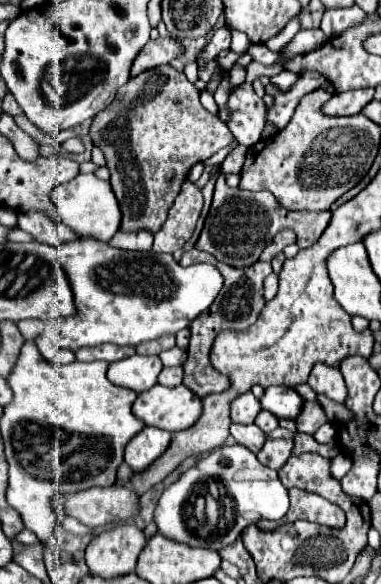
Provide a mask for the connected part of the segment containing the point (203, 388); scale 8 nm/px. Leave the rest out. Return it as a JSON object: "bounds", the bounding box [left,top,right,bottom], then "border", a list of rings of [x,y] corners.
{"bounds":[180,248,272,398],"border":[[[196,248],[184,252],[180,264],[182,266],[190,266],[196,262],[208,262],[214,264],[220,274],[224,276],[224,286],[218,294],[218,298],[212,302],[210,310],[204,310],[198,318],[194,318],[194,322],[190,324],[190,346],[188,346],[188,360],[184,362],[184,384],[200,398],[204,398],[206,394],[212,392],[222,392],[230,386],[228,378],[222,376],[218,370],[214,370],[214,366],[210,364],[210,348],[212,342],[216,338],[216,334],[220,334],[222,330],[248,330],[260,316],[262,308],[264,308],[264,278],[272,272],[270,262],[256,262],[248,268],[232,268],[224,262],[218,262],[212,254],[208,252],[200,252]]]}

